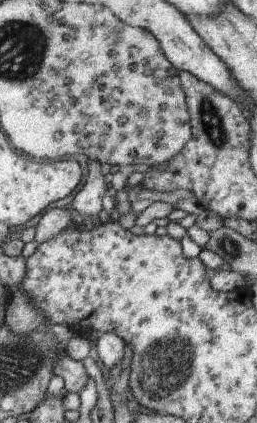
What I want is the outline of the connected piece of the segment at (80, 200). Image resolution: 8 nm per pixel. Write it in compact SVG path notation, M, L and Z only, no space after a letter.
M93 160L89 163L89 173L85 185L83 185L83 188L75 195L71 204L84 216L86 224L95 222L93 219L88 220L88 217L97 217L97 214L103 215L101 213L101 211L104 211L101 208L101 200L107 193L106 189L109 177L103 175L101 164L99 160Z

